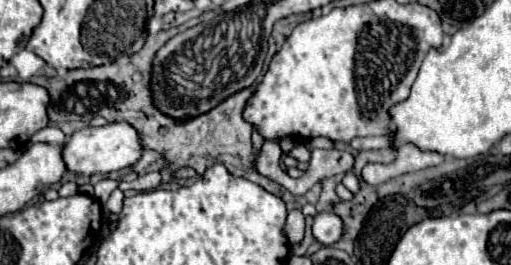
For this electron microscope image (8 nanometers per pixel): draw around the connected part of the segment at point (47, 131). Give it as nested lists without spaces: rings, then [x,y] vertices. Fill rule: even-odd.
[[[44,127],[44,129],[40,129],[38,133],[34,133],[30,141],[32,141],[32,143],[46,141],[46,143],[58,143],[58,145],[62,145],[62,143],[66,141],[66,135],[64,135],[58,127]]]

